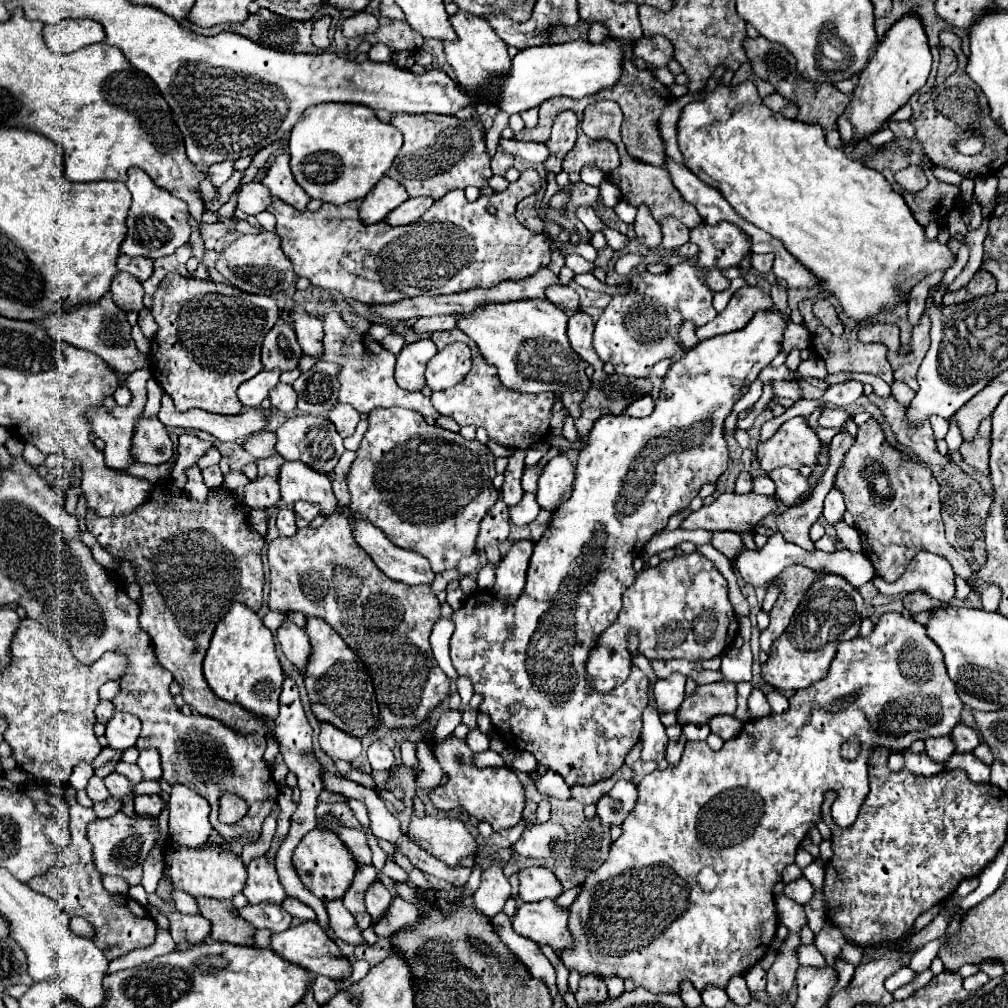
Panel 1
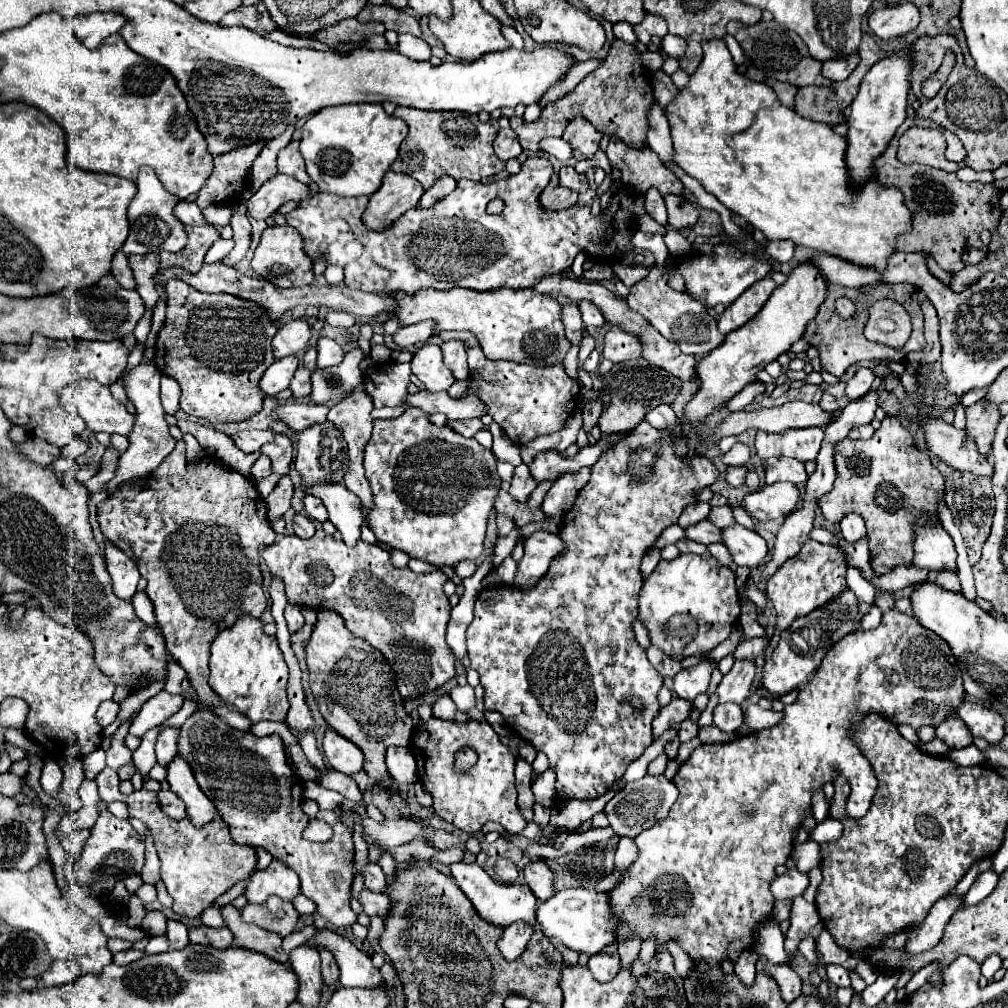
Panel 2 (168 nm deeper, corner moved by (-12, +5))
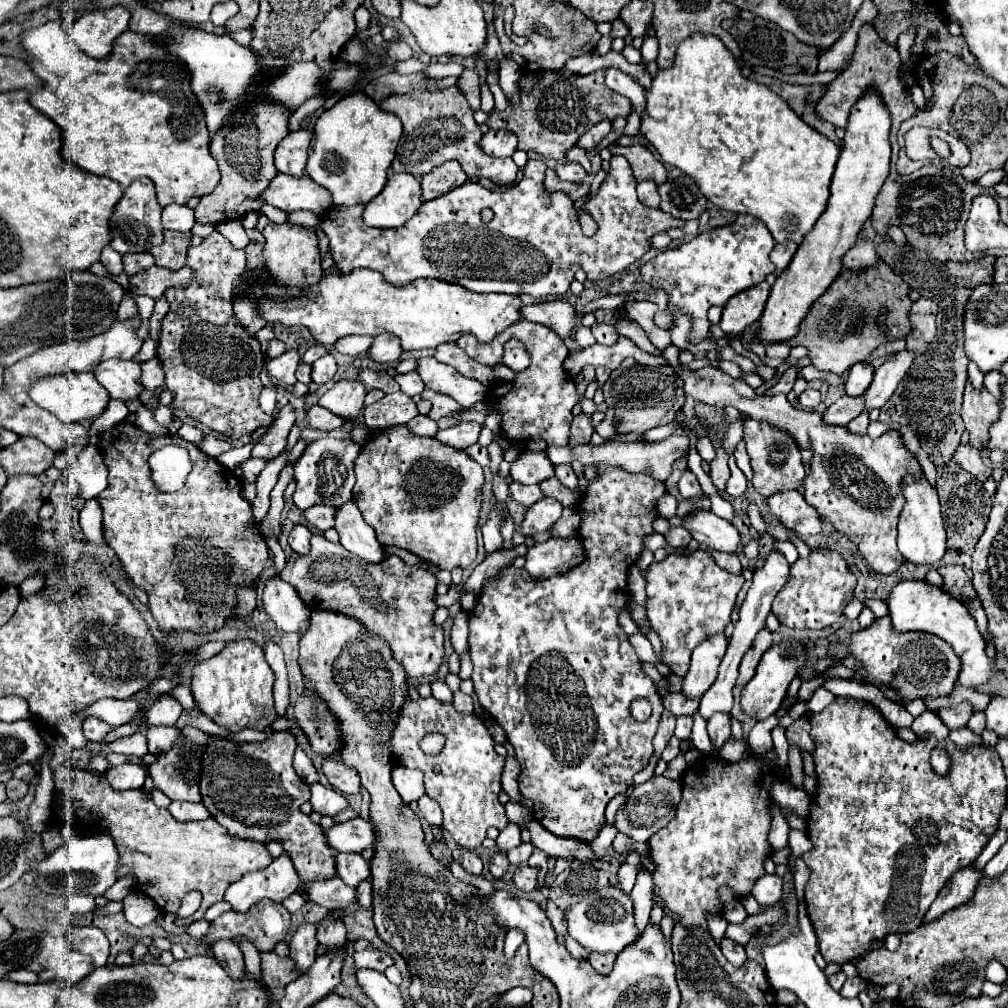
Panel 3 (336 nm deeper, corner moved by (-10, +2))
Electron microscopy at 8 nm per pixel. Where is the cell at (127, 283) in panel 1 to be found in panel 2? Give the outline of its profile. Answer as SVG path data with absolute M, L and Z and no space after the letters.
M118 251L114 255L114 261L112 261L112 275L116 277L116 281L126 287L126 289L136 289L136 279L132 275L132 269L128 265L128 259L122 251Z

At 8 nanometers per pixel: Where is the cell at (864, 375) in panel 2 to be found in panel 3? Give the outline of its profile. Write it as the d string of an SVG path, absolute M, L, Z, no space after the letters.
M858 362L850 368L850 374L844 382L844 390L848 396L862 396L870 382L872 382L872 376L874 376L874 366L868 364L868 362Z

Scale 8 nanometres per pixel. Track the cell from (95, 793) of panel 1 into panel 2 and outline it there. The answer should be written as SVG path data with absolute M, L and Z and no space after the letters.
M110 767L96 775L100 799L110 801L126 801L130 817L142 819L154 835L154 843L158 849L158 857L162 861L160 877L174 899L174 913L184 917L198 917L206 907L210 907L220 895L224 895L234 883L248 877L256 867L256 853L248 845L232 843L228 825L216 817L214 821L206 823L202 829L192 827L188 819L176 821L166 817L158 807L158 797L154 791L134 791L130 797L124 797L118 789L118 773Z

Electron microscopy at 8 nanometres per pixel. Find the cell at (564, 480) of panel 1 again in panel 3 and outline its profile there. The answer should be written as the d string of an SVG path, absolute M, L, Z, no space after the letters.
M542 498L540 502L532 504L520 524L520 530L514 532L514 544L522 544L528 536L534 536L538 532L550 530L556 520L562 514L562 504L556 498Z

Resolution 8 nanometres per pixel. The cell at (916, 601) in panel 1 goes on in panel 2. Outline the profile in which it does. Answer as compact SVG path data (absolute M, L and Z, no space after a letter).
M930 571L928 573L928 581L936 583L936 585L948 589L948 591L956 591L956 593L960 591L960 581L952 571L940 571L940 573L938 571Z

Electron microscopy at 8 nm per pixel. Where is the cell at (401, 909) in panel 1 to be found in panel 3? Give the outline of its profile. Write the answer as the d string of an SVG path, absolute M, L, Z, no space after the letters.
M338 876L330 880L318 880L318 882L306 882L298 888L298 892L310 900L316 902L328 910L346 908L356 904L356 890L346 886Z

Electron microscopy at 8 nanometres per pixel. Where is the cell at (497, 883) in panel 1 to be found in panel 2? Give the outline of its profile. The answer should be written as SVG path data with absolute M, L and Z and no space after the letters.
M498 859L496 865L494 865L494 873L506 885L516 883L516 879L518 879L518 869L510 859Z

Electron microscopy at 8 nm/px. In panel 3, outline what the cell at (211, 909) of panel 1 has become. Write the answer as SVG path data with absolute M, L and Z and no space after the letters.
M262 952L262 976L264 982L270 990L278 988L278 986L286 986L290 982L294 982L294 978L298 978L298 970L294 966L292 958L280 958L276 952Z

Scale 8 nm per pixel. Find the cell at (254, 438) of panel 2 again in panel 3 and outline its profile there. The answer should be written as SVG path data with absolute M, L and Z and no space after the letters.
M204 436L198 448L200 448L204 454L208 454L208 456L218 458L222 452L230 450L232 446L230 446L226 440L218 440L218 438L214 438L214 436Z

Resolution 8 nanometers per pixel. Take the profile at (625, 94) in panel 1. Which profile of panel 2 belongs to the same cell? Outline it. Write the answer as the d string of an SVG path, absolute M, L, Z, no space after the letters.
M614 41L608 57L602 61L602 65L594 71L588 73L582 83L568 93L564 99L548 103L542 115L530 123L524 125L520 117L510 119L510 127L518 133L520 145L528 151L538 151L538 141L548 135L562 135L564 127L568 125L570 119L576 115L584 115L598 131L608 133L608 135L620 135L620 139L634 147L634 149L644 149L646 147L646 133L648 133L648 111L654 105L654 89L652 89L652 77L650 71L646 73L646 67L642 65L640 51L634 45Z

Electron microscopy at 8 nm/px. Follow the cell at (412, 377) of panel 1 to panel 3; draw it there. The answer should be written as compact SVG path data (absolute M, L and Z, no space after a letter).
M420 358L418 374L426 388L454 398L464 408L472 406L478 400L484 400L486 394L484 384L480 384L478 380L464 378L452 366L446 366L434 358Z

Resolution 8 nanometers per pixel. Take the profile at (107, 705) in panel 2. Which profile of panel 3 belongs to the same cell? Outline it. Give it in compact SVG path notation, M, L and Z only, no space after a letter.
M88 718L88 720L84 722L84 736L86 736L86 740L90 740L90 742L102 740L108 732L110 732L110 726L108 726L106 722L98 720L98 718Z

